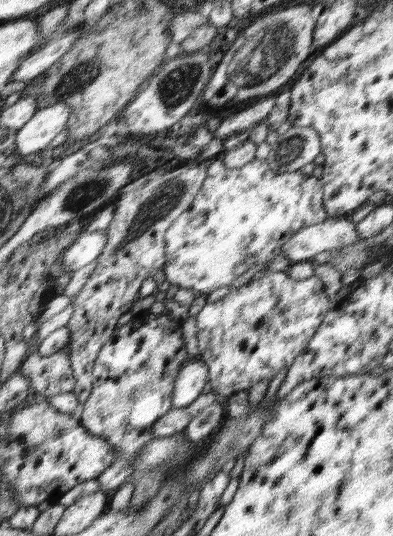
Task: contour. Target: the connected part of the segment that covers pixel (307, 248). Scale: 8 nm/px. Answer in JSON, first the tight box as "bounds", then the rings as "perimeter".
{"bounds":[281,215,367,263],"perimeter":[[[350,215],[333,219],[326,219],[320,224],[304,227],[302,230],[290,235],[281,250],[281,254],[288,257],[291,263],[302,261],[312,261],[316,255],[329,252],[333,248],[341,249],[358,241],[366,241],[367,238],[361,238],[356,232],[355,224],[352,223]]]}

